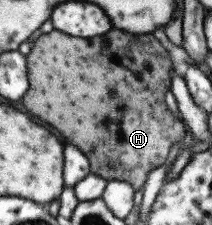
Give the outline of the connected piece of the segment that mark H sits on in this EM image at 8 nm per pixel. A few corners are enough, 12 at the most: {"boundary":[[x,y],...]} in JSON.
{"boundary":[[42,33],[22,104],[136,191],[186,132],[151,33]]}

